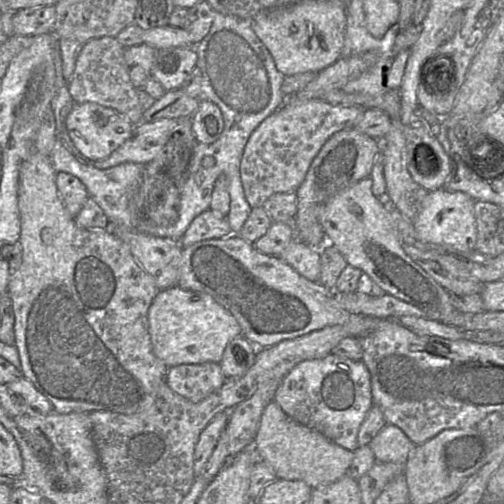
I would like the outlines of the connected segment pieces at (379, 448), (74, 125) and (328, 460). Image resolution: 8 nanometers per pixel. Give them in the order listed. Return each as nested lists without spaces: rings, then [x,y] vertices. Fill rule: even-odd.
[[[387,423],[369,446],[377,462],[405,465],[415,445],[400,428]]]
[[[93,102],[76,103],[65,123],[74,146],[91,161],[107,158],[133,135],[135,128],[127,116]]]
[[[271,401],[263,410],[254,444],[258,460],[267,463],[278,479],[300,480],[312,489],[326,486],[347,475],[354,456],[353,451],[290,418],[275,401]]]

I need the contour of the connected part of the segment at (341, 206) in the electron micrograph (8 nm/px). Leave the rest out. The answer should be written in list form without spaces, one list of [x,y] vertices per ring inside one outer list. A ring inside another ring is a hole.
[[[370,177],[360,180],[338,192],[321,207],[319,221],[327,243],[340,251],[348,265],[361,269],[386,293],[421,309],[428,319],[440,322],[454,319],[460,311],[452,305],[450,292],[404,251],[397,229],[397,215],[389,204],[373,194],[372,185]]]

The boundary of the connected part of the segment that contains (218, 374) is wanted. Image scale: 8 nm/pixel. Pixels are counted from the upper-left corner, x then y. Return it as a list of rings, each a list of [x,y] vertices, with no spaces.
[[[213,362],[176,365],[168,369],[165,377],[173,392],[192,402],[203,400],[220,389],[225,381],[219,364]]]

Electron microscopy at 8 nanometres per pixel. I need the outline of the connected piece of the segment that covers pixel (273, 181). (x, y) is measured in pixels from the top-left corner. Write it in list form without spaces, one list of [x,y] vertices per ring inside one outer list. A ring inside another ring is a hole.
[[[291,99],[268,116],[250,135],[240,162],[240,178],[249,205],[262,207],[275,193],[296,191],[314,158],[336,132],[355,127],[365,109],[333,105],[320,99]]]

